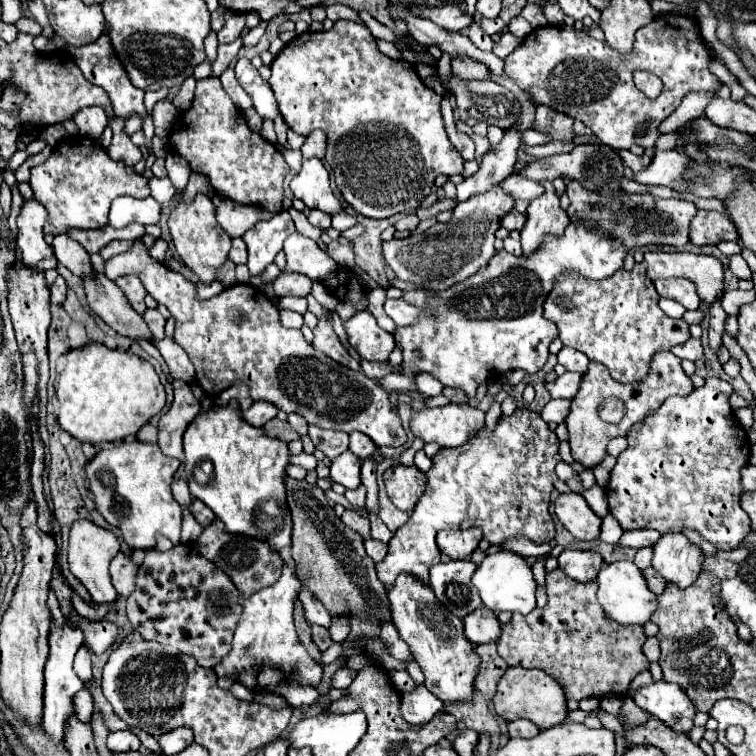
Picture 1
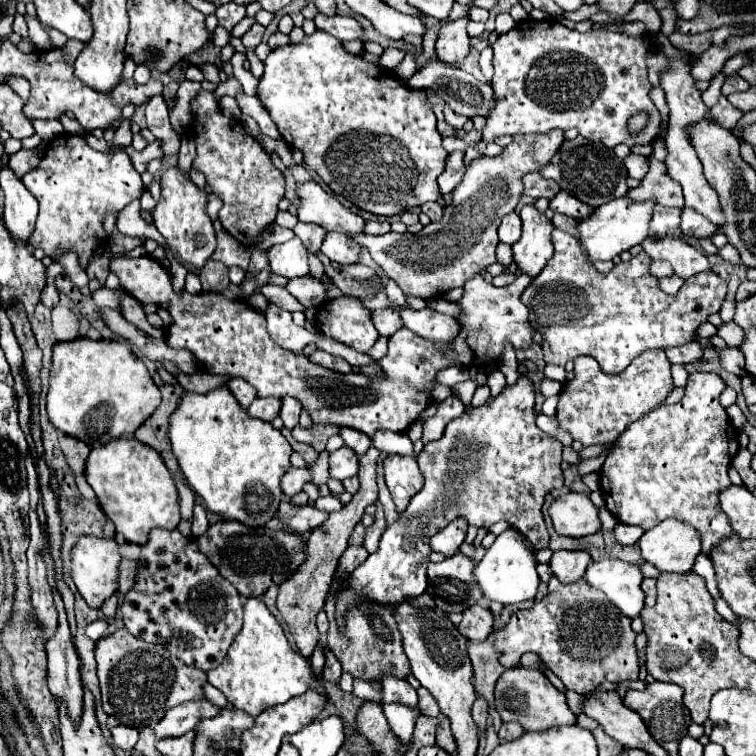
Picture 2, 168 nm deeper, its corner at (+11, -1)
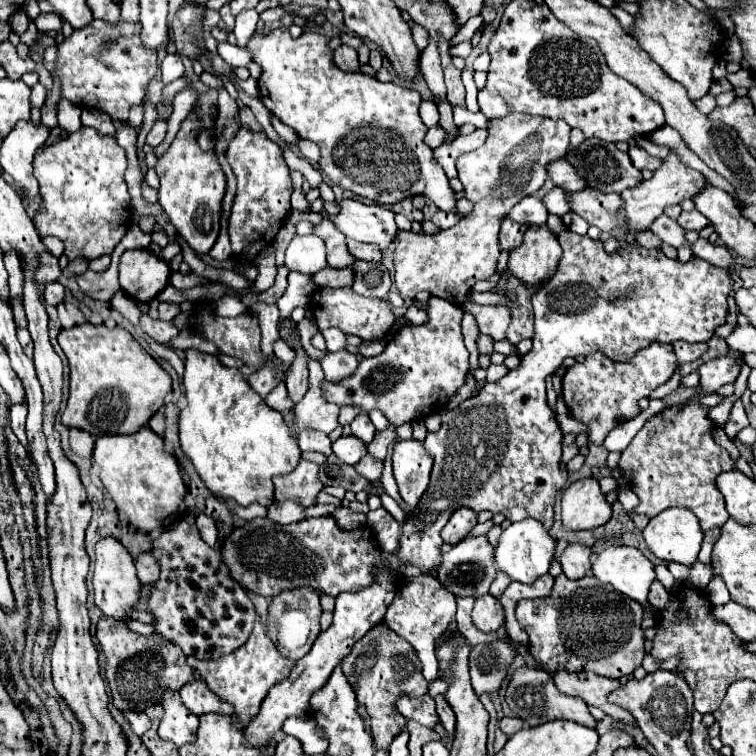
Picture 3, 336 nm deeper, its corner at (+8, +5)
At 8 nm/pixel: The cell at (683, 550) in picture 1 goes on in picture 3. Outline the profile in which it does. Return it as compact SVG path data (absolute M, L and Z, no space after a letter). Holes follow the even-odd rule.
M668 509L658 513L642 529L648 549L662 561L694 565L702 545L702 529L688 509Z

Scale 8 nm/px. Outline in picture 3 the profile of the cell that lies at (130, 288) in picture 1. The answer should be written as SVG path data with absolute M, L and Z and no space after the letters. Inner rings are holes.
M144 313L140 317L140 327L156 341L156 343L162 343L166 345L170 339L174 339L180 331L174 323L164 323L160 319L152 319L148 313Z

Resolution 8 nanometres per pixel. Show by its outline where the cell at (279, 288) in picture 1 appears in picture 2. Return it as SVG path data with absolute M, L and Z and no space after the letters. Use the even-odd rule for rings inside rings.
M305 275L305 277L299 277L299 279L291 279L285 289L293 297L297 297L303 307L317 307L327 297L327 285L323 281L317 281L311 275Z

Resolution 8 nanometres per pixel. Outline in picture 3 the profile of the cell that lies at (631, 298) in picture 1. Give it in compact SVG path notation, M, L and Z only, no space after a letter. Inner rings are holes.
M562 229L558 233L558 241L562 245L562 259L554 271L552 277L544 279L540 283L540 289L532 295L534 315L536 315L536 335L534 335L534 347L528 355L522 357L520 365L514 371L508 371L500 381L486 383L480 393L472 399L466 399L456 409L442 411L442 427L436 433L428 433L424 447L434 457L432 477L426 493L420 497L420 503L416 509L412 509L410 517L402 523L402 535L398 539L398 549L394 553L382 551L380 567L372 571L372 585L366 589L360 589L356 593L340 593L336 597L336 609L334 609L334 621L332 625L318 635L314 641L310 653L302 657L292 669L290 677L276 687L272 687L262 701L260 713L252 717L248 727L244 727L244 737L252 747L258 747L264 751L270 741L280 737L282 723L290 715L304 715L308 713L310 697L318 689L324 687L334 667L344 659L348 651L352 651L352 645L374 625L378 625L384 619L386 607L392 603L396 589L402 585L406 577L406 567L414 565L422 573L430 573L440 563L440 545L442 537L440 531L448 523L450 515L460 507L474 507L474 501L500 501L500 513L510 521L522 521L522 519L538 519L544 529L550 529L552 519L552 507L554 507L554 495L568 483L568 473L560 469L562 461L562 429L546 405L546 387L544 379L552 375L566 357L580 357L588 353L604 353L612 361L628 361L632 359L640 349L648 347L654 341L660 343L674 343L674 341L686 341L686 343L700 343L708 341L714 335L714 329L724 323L728 305L726 299L732 291L732 277L728 269L718 269L704 259L692 257L688 263L680 263L674 259L668 259L660 249L644 249L642 245L626 245L620 253L606 253L602 247L602 241L592 241L588 235L578 235L568 229Z

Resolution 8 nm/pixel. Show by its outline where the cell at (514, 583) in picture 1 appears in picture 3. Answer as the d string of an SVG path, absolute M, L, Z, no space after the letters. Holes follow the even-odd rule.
M524 519L518 523L512 523L506 527L498 539L498 547L494 551L494 565L496 571L508 575L512 581L518 583L528 583L532 585L536 579L548 573L550 561L554 557L554 547L556 541L550 537L550 533L542 527L540 521L536 519Z

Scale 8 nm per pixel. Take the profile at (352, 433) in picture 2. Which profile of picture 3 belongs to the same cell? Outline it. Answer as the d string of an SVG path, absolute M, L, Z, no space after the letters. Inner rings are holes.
M360 413L360 415L350 423L350 427L352 427L352 435L358 437L358 439L362 439L366 445L368 445L368 443L374 439L374 435L376 435L376 429L374 429L374 425L372 425L372 421L368 419L366 413Z

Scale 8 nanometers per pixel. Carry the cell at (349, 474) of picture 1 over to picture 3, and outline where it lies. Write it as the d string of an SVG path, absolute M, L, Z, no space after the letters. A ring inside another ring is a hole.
M354 435L340 437L338 441L334 441L332 443L332 451L346 465L356 465L368 453L366 445L360 439L356 439Z

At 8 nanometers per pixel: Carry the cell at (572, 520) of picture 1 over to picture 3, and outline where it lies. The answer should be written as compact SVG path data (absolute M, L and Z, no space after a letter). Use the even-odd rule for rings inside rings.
M582 479L572 483L562 493L562 523L568 531L596 529L612 515L610 505L600 491L596 479Z

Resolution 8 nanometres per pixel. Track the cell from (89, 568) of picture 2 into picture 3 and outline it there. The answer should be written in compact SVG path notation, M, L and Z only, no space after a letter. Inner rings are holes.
M114 537L100 539L94 547L94 555L96 555L96 563L94 563L92 585L94 585L96 607L104 615L110 615L114 619L128 619L128 613L134 609L134 603L140 595L140 581L136 577L132 555Z

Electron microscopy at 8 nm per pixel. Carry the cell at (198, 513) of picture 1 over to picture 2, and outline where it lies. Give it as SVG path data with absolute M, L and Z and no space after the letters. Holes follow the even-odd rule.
M195 505L195 517L193 517L193 537L201 537L209 527L209 521L207 521L207 511L203 505Z

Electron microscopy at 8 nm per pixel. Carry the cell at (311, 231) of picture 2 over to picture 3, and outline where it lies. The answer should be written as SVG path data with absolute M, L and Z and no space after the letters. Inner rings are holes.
M328 219L314 225L314 235L326 243L326 265L328 267L334 267L334 269L340 267L342 269L342 267L352 265L354 257L346 249L344 233L338 233Z

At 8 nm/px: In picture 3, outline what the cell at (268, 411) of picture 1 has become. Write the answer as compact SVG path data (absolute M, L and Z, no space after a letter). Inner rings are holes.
M278 383L278 387L264 399L264 403L274 411L286 411L286 409L294 407L294 403L290 401L290 397L286 393L286 385L284 383Z

